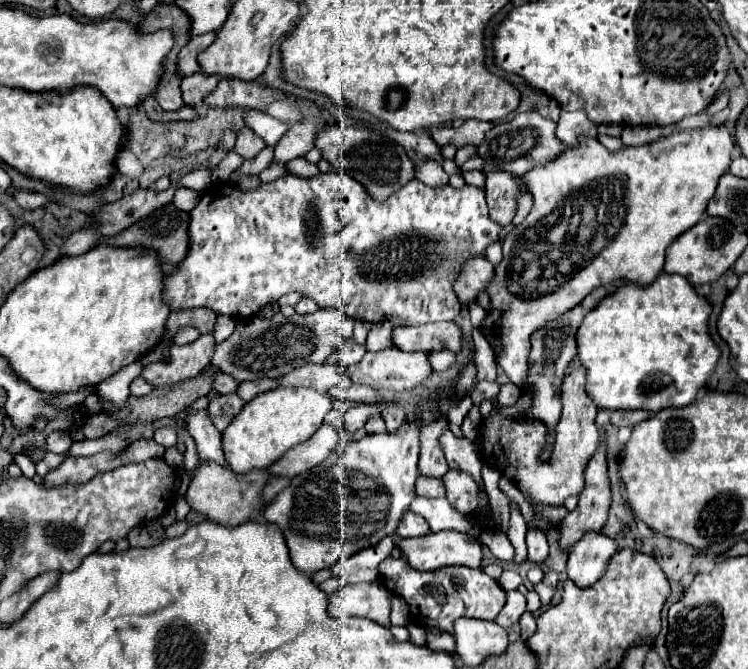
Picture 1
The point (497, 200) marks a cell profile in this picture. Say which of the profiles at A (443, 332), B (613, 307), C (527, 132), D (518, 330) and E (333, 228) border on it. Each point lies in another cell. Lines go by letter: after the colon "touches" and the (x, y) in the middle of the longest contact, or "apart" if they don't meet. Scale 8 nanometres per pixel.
A: apart
B: apart
C: touches (505, 171)
D: touches (525, 184)
E: touches (488, 211)

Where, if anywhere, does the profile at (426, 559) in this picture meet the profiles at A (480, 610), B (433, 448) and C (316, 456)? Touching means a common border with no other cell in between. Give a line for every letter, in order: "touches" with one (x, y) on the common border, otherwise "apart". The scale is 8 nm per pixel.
A: touches (439, 568)
B: apart
C: apart

